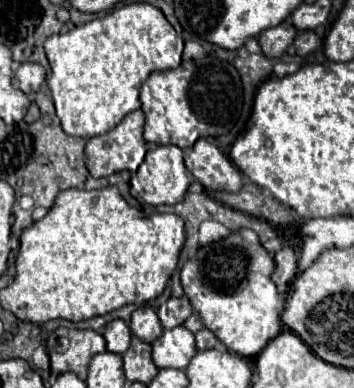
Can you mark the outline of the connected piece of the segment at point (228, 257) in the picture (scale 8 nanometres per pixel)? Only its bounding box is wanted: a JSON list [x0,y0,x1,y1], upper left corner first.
[182,230,284,358]

